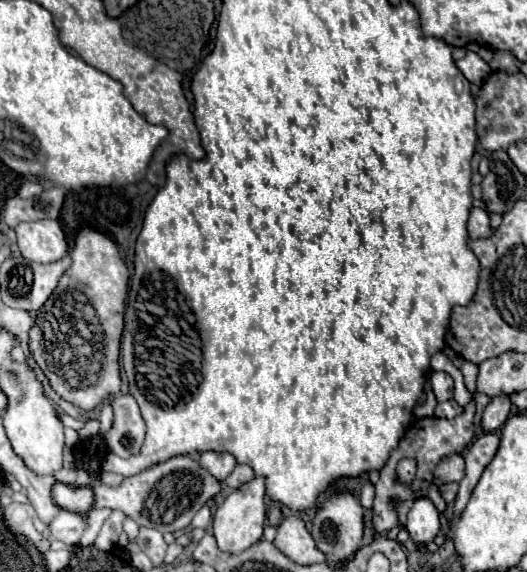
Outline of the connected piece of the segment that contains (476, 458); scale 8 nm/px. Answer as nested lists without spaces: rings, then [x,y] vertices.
[[[486,432],[480,438],[476,438],[472,442],[472,446],[464,452],[464,460],[466,460],[466,476],[460,482],[460,490],[456,496],[456,504],[454,504],[454,514],[460,514],[462,508],[466,506],[476,482],[480,480],[480,474],[484,472],[484,468],[488,466],[488,462],[494,458],[496,450],[500,444],[500,436]]]

